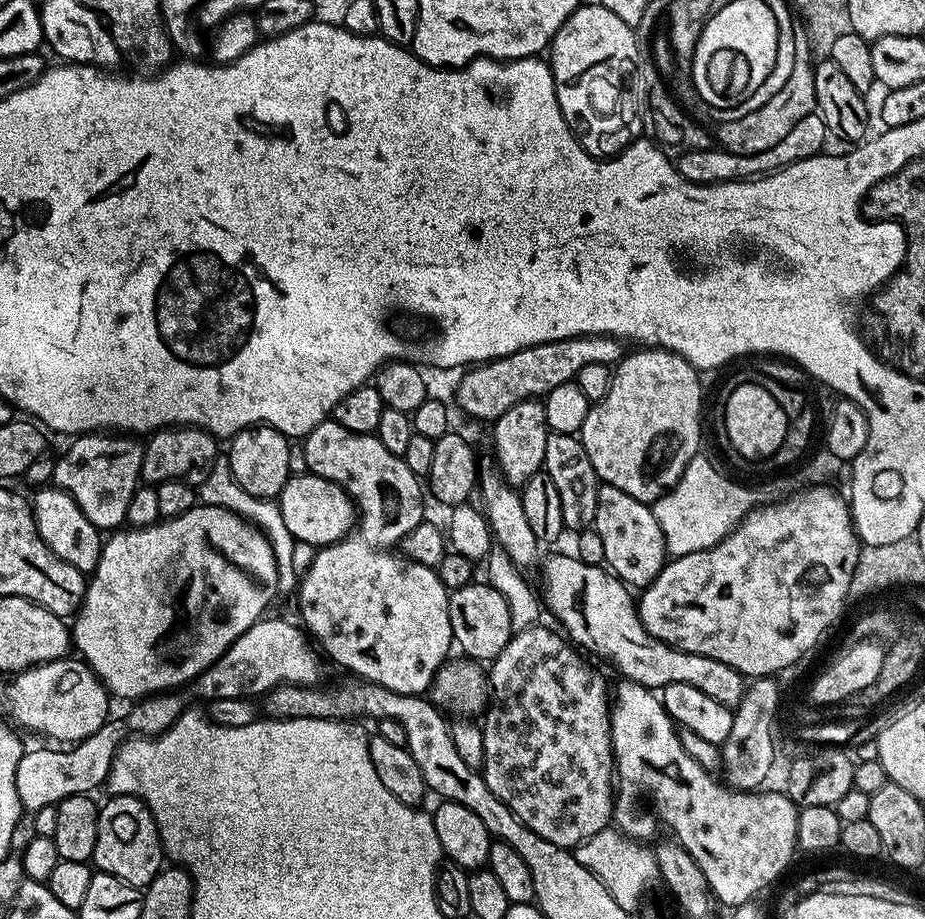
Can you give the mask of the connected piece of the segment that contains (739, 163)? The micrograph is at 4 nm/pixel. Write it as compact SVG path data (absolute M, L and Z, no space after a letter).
M818 114L802 118L790 130L786 138L782 138L777 145L764 153L753 156L736 156L723 150L709 150L706 152L686 152L675 161L676 168L684 177L695 184L724 184L728 180L746 180L761 174L774 172L778 168L785 168L795 160L805 160L811 156L821 155L825 151L824 143L830 140L830 133L826 122Z

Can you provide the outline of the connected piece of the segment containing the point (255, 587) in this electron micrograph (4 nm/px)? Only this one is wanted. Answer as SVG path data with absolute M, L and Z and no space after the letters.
M201 503L197 507L181 512L178 516L161 519L145 528L128 526L123 530L113 531L109 536L112 537L109 540L107 537L103 541L96 569L87 577L84 601L80 603L79 609L70 624L70 640L75 651L76 648L80 651L77 652L79 659L91 668L93 674L99 678L100 683L108 689L115 699L117 696L120 700L137 702L156 693L183 689L183 684L185 686L191 685L208 667L218 662L226 654L227 648L240 635L245 634L246 630L250 630L256 621L268 612L266 611L268 603L275 596L278 596L276 559L267 536L256 525L249 524L247 520L243 520L238 514L234 514L225 508Z

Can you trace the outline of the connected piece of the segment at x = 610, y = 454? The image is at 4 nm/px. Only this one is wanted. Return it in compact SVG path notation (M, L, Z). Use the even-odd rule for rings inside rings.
M644 346L632 351L615 365L606 398L589 407L586 422L582 422L578 435L586 454L590 454L590 463L601 484L618 486L622 494L630 494L630 498L638 498L638 502L651 506L679 482L688 463L701 451L701 373L686 362L686 358L667 352L665 348Z

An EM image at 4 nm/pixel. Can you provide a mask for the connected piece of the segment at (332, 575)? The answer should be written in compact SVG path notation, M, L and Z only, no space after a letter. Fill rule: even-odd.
M331 418L314 426L311 434L303 437L302 443L308 472L342 486L342 490L351 496L358 513L352 531L338 542L323 545L299 577L303 627L320 648L324 647L325 654L353 677L386 686L386 690L394 690L398 694L419 696L427 693L437 670L449 659L451 652L448 651L454 648L448 609L450 588L441 582L437 569L427 568L403 554L395 556L392 553L392 547L395 544L397 547L410 530L425 523L426 492L421 477L406 466L403 456L390 454L375 434L351 432L346 430L346 426L338 426L338 422Z

